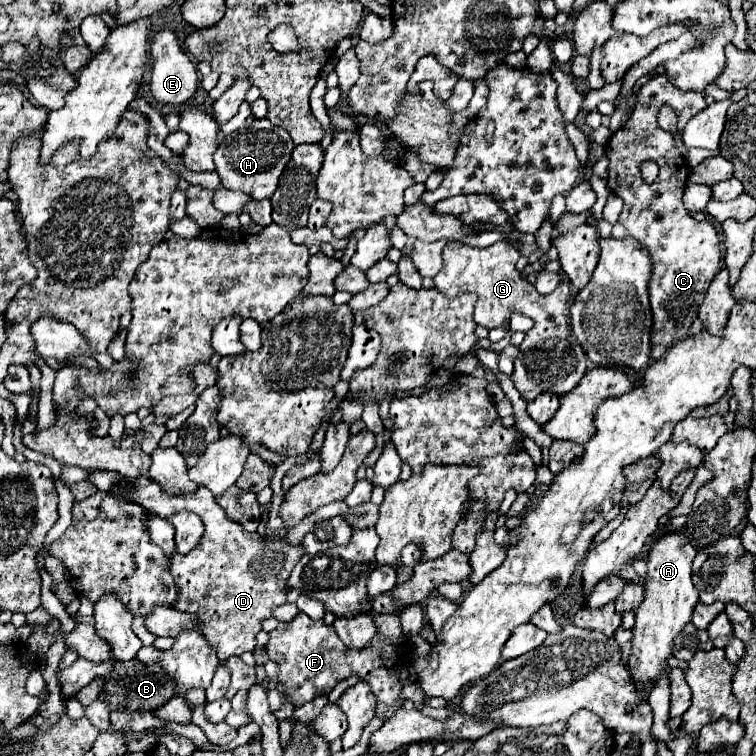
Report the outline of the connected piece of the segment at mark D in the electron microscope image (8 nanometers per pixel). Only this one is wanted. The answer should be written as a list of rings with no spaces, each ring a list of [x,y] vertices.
[[[145,477],[135,481],[129,479],[129,483],[135,483],[135,491],[113,487],[111,493],[139,503],[163,519],[171,517],[175,511],[193,511],[205,523],[199,545],[189,555],[175,553],[170,558],[169,573],[179,589],[177,603],[173,605],[175,611],[197,615],[197,621],[203,625],[199,629],[203,629],[203,635],[215,647],[221,663],[229,657],[241,657],[245,651],[253,651],[261,621],[271,617],[273,609],[287,601],[287,577],[305,555],[303,545],[289,545],[273,535],[263,537],[257,531],[243,531],[243,527],[229,519],[215,503],[215,497],[207,487],[199,487],[195,493],[171,495]]]

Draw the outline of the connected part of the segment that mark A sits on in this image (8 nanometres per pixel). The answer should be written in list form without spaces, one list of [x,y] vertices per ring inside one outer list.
[[[679,531],[665,533],[651,543],[647,555],[645,599],[635,615],[633,653],[629,657],[629,669],[639,689],[643,689],[647,681],[657,681],[661,669],[667,667],[667,659],[673,655],[673,639],[681,633],[685,623],[691,621],[693,607],[699,601],[699,593],[691,581],[691,563],[695,555],[695,545],[685,533]]]

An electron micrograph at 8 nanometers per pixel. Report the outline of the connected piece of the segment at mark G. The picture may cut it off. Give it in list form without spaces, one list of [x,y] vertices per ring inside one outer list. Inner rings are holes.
[[[449,241],[443,249],[443,267],[435,277],[435,287],[447,295],[477,293],[479,299],[475,305],[475,323],[487,329],[507,325],[513,313],[531,317],[535,325],[525,333],[525,339],[519,347],[519,357],[515,359],[515,371],[511,375],[513,385],[525,401],[533,401],[533,397],[539,393],[569,393],[587,371],[587,355],[571,335],[569,325],[573,291],[569,283],[559,283],[553,293],[539,295],[535,287],[515,269],[517,259],[519,253],[503,241],[497,241],[485,249]]]

